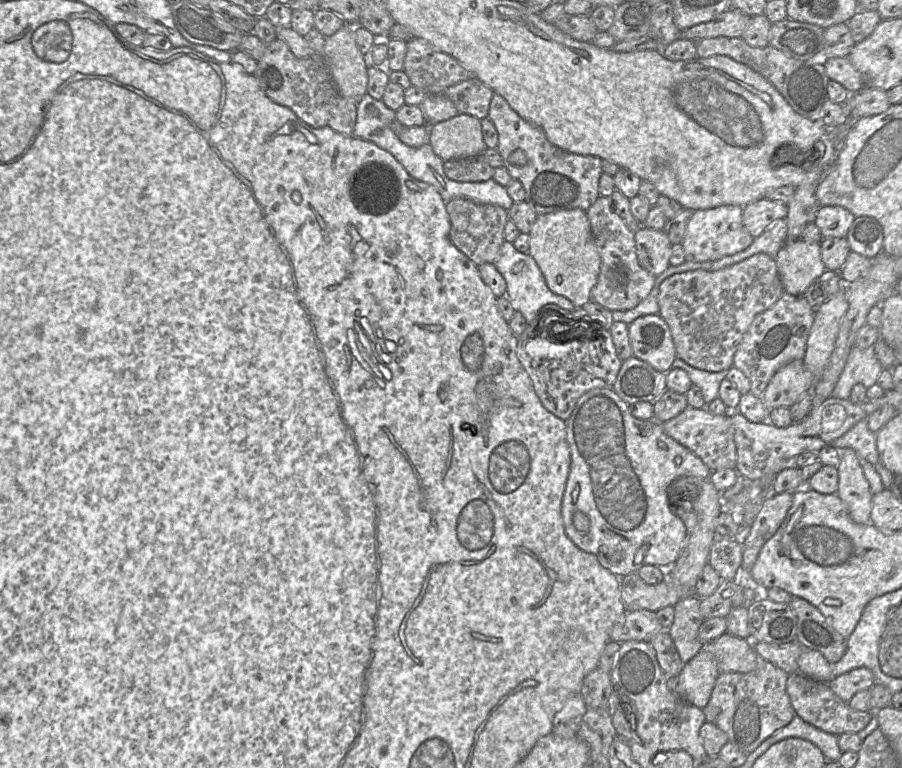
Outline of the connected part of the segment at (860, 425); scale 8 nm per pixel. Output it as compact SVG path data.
M867 419L857 422L844 435L835 439L831 446L838 450L852 448L861 461L867 461L873 465L880 461L876 433L869 429Z

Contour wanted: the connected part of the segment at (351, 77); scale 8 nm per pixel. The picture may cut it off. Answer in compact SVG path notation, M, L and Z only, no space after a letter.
M346 25L326 38L322 56L339 93L358 103L367 92L370 62L356 45L353 26Z

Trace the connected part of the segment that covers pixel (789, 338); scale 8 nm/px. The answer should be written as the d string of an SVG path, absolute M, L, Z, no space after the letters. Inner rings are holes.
M784 292L773 306L756 315L733 359L733 366L749 379L751 394L762 397L771 378L779 369L794 360L803 360L814 322L814 311L804 297Z

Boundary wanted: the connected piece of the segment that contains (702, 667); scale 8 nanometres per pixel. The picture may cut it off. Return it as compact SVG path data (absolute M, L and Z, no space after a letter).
M704 646L678 675L679 697L703 709L709 702L720 672L714 655Z

